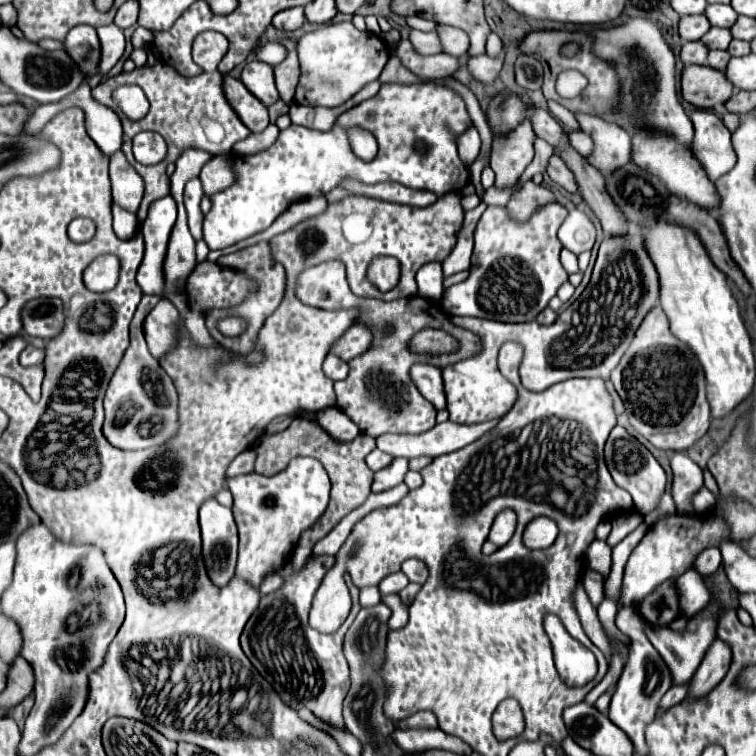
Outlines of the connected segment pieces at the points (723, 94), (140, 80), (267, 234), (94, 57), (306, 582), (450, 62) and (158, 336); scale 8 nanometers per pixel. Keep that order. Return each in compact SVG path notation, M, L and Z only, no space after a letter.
M689 65L681 73L681 93L697 109L711 109L733 95L733 85L717 69Z
M203 31L193 41L192 56L195 63L205 73L187 79L187 77L181 77L175 69L161 65L161 63L157 63L153 67L135 69L131 73L121 73L121 75L127 75L127 83L137 83L145 91L145 95L151 103L151 109L143 119L129 121L131 137L141 133L141 131L155 131L167 141L167 147L169 147L167 159L163 163L141 165L141 163L135 161L135 169L145 181L145 195L143 195L143 201L141 201L141 207L139 207L139 217L147 217L147 209L149 209L151 201L169 195L170 179L165 175L165 167L167 167L169 161L175 161L187 149L203 149L211 155L229 153L237 141L245 139L251 133L241 123L241 119L235 115L235 111L231 109L231 105L227 103L227 99L221 91L223 77L217 71L217 65L225 57L227 49L229 49L229 43L221 33Z
M325 197L305 199L305 201L301 201L301 203L293 203L293 207L289 207L285 213L281 213L279 219L277 219L269 229L265 229L265 231L261 231L261 233L257 233L257 235L253 235L253 237L241 241L241 245L247 247L247 245L259 243L259 241L269 241L271 237L275 237L277 233L283 233L283 231L291 229L291 227L297 225L299 221L303 221L303 219L307 219L307 217L311 217L311 215L321 213L321 211L327 207L325 203L327 203Z
M79 25L73 27L67 33L65 39L65 51L73 57L73 61L79 65L83 73L91 73L91 87L97 87L101 83L101 75L97 75L97 63L101 57L101 45L97 31L89 25Z
M311 555L303 569L295 569L291 561L287 561L285 567L277 571L283 577L283 585L277 591L261 597L257 611L249 617L249 623L243 629L241 647L245 655L251 659L253 667L275 687L279 695L301 695L301 697L291 697L291 705L303 703L319 719L337 727L345 727L341 717L341 705L345 693L349 691L349 667L343 655L343 635L353 623L357 611L361 609L359 589L351 583L349 573L345 573L345 583L349 587L353 607L349 619L339 627L339 631L331 635L319 635L307 623L313 595L321 585L325 573L333 567L333 561L335 557L331 555Z
M401 37L401 41L391 53L401 59L403 67L407 67L411 73L415 73L421 79L443 79L443 77L453 75L453 71L459 69L457 59L447 53L421 57L419 53L415 53L407 37Z
M161 299L157 307L147 315L143 330L149 351L155 359L161 359L169 347L173 347L173 331L177 331L179 311L168 299Z

